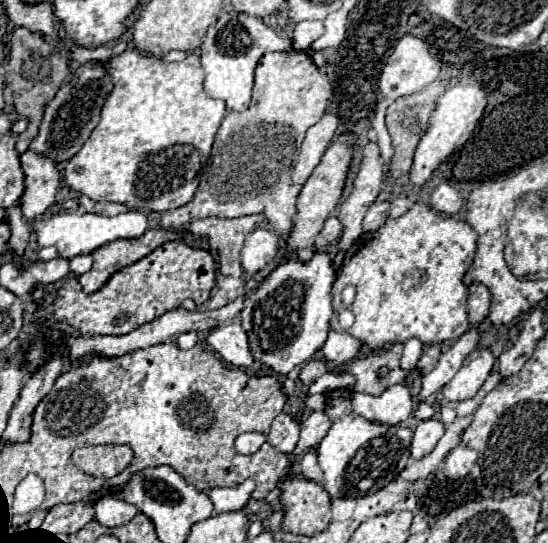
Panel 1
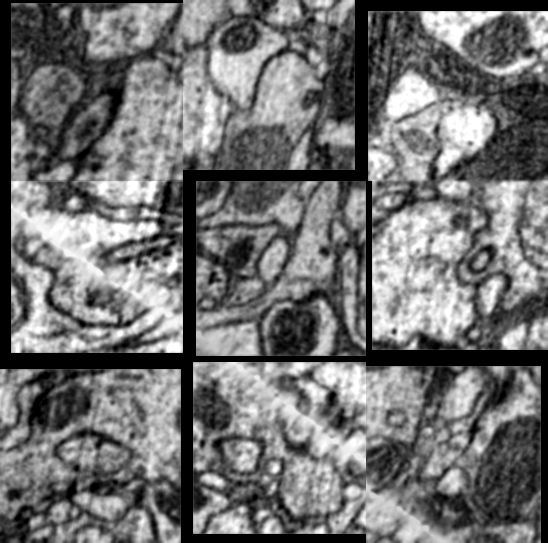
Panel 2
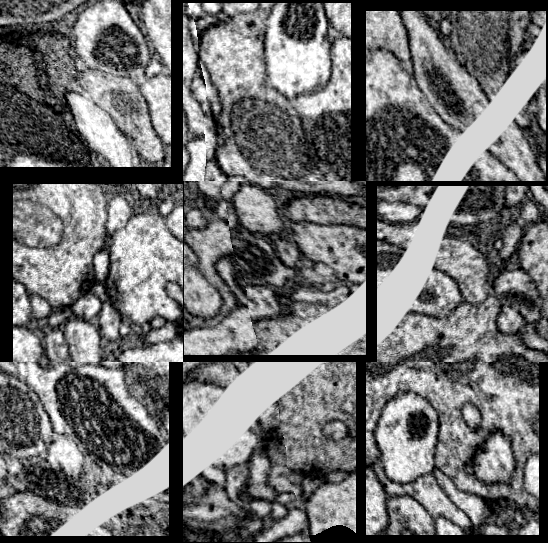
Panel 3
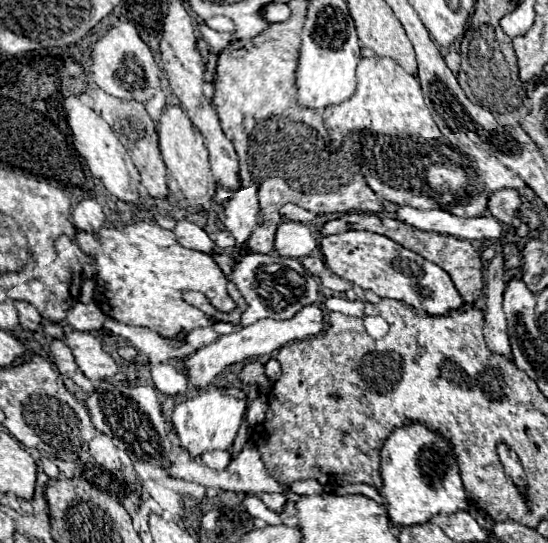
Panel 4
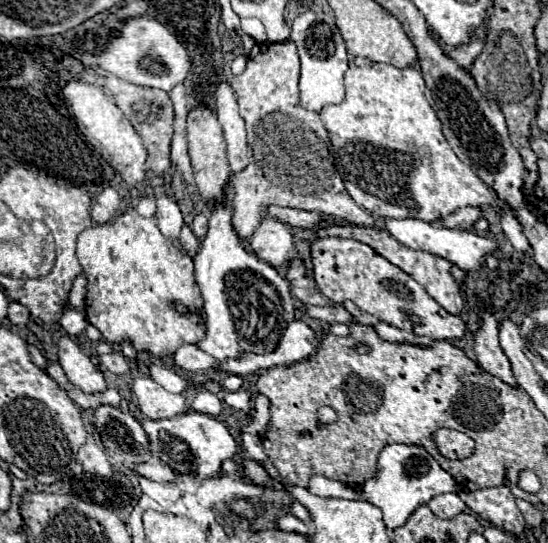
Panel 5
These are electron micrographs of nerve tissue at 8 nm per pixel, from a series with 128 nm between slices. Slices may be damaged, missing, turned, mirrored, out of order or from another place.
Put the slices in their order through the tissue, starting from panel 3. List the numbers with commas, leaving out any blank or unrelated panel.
3, 4, 5, 1, 2

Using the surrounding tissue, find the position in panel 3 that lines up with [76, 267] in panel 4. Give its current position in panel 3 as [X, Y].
[88, 266]

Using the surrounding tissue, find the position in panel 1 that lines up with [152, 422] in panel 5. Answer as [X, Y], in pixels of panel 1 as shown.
[394, 420]

